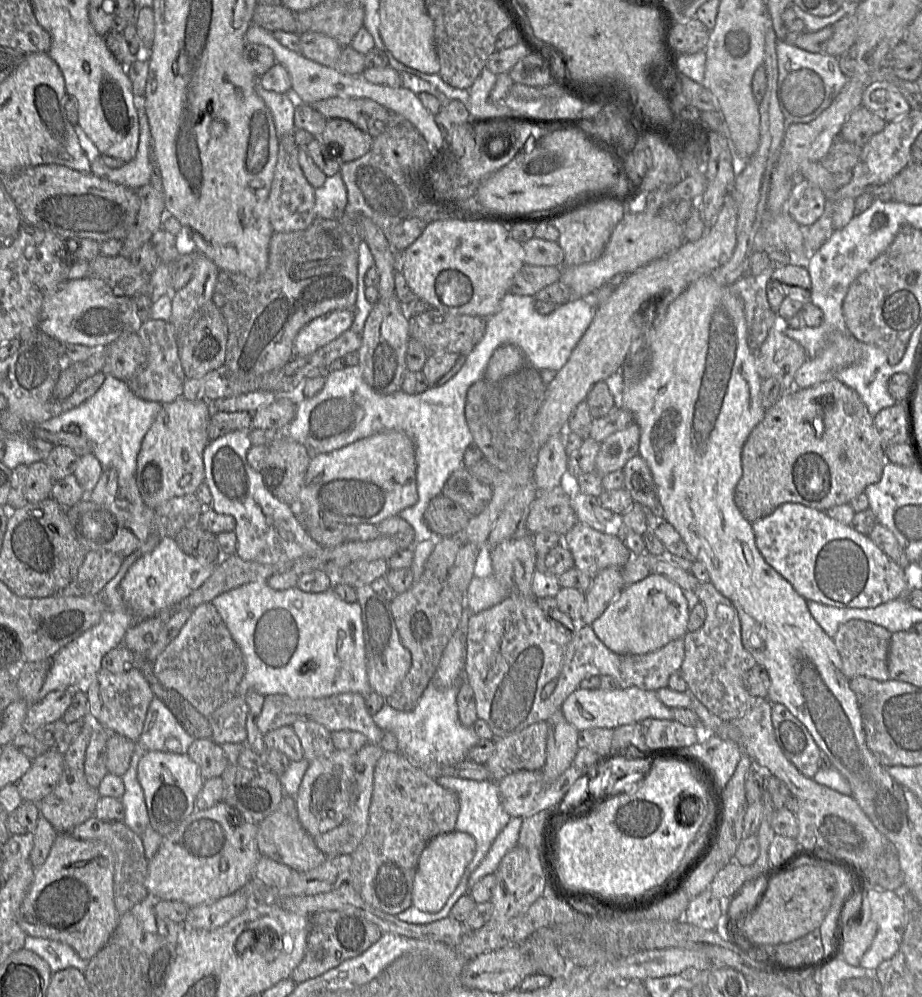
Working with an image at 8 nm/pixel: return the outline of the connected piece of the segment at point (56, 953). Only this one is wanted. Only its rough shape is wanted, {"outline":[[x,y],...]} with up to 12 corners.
{"outline":[[27,935],[24,948],[43,958],[53,973],[84,972],[89,961],[72,947]]}

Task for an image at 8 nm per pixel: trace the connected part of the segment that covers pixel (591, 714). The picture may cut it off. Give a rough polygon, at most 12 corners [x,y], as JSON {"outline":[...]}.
{"outline":[[577,689],[562,704],[579,732],[673,720],[656,691]]}

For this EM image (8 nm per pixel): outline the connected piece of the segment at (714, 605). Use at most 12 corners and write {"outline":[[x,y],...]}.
{"outline":[[711,583],[693,591],[701,628],[685,634],[680,673],[721,721],[757,702],[743,675],[744,647],[733,602]]}

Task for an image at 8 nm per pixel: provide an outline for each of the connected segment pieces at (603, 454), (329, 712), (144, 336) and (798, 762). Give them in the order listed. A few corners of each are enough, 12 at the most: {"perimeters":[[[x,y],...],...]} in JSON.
{"perimeters":[[[635,422],[600,443],[595,471],[623,469],[639,453]],[[357,693],[324,698],[265,696],[257,720],[265,735],[298,720],[329,732],[362,733],[379,745],[384,731]],[[170,321],[136,331],[147,364],[127,381],[147,401],[182,397],[187,380]],[[780,703],[772,724],[785,757],[813,779],[822,751],[808,729]]]}

